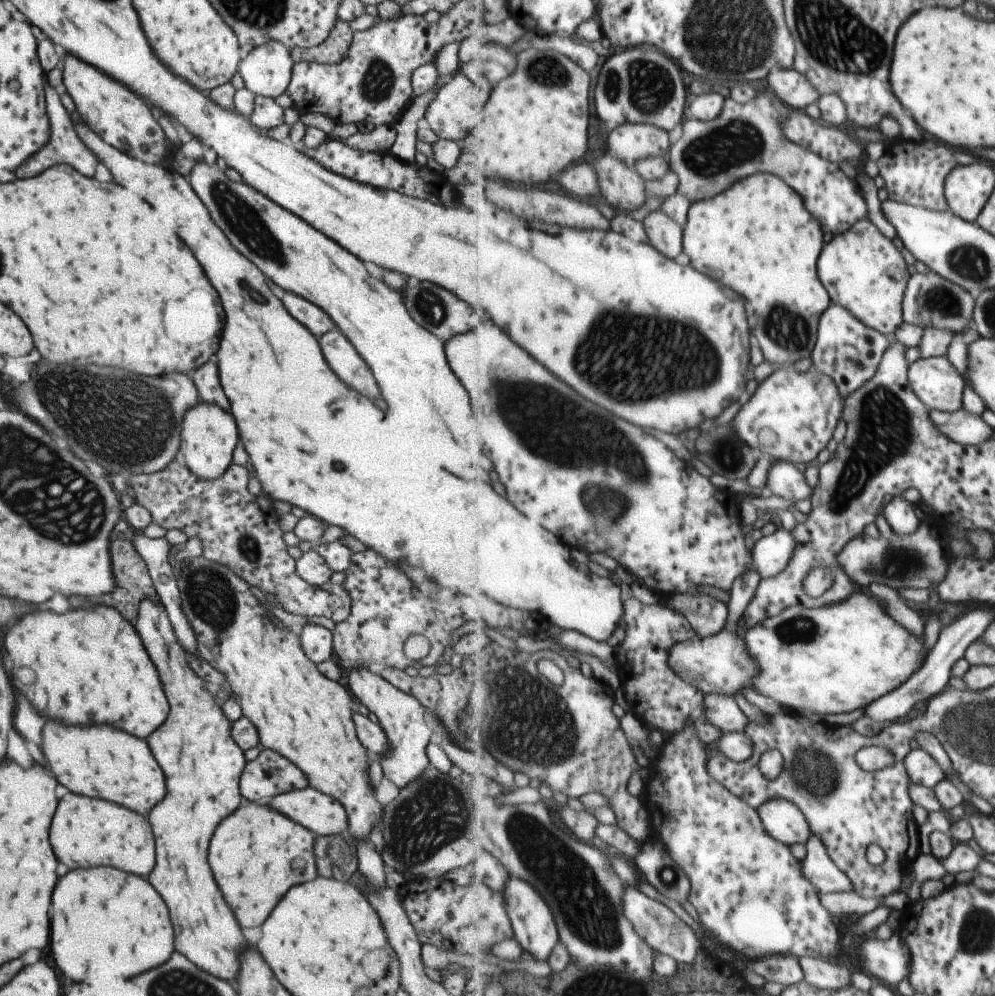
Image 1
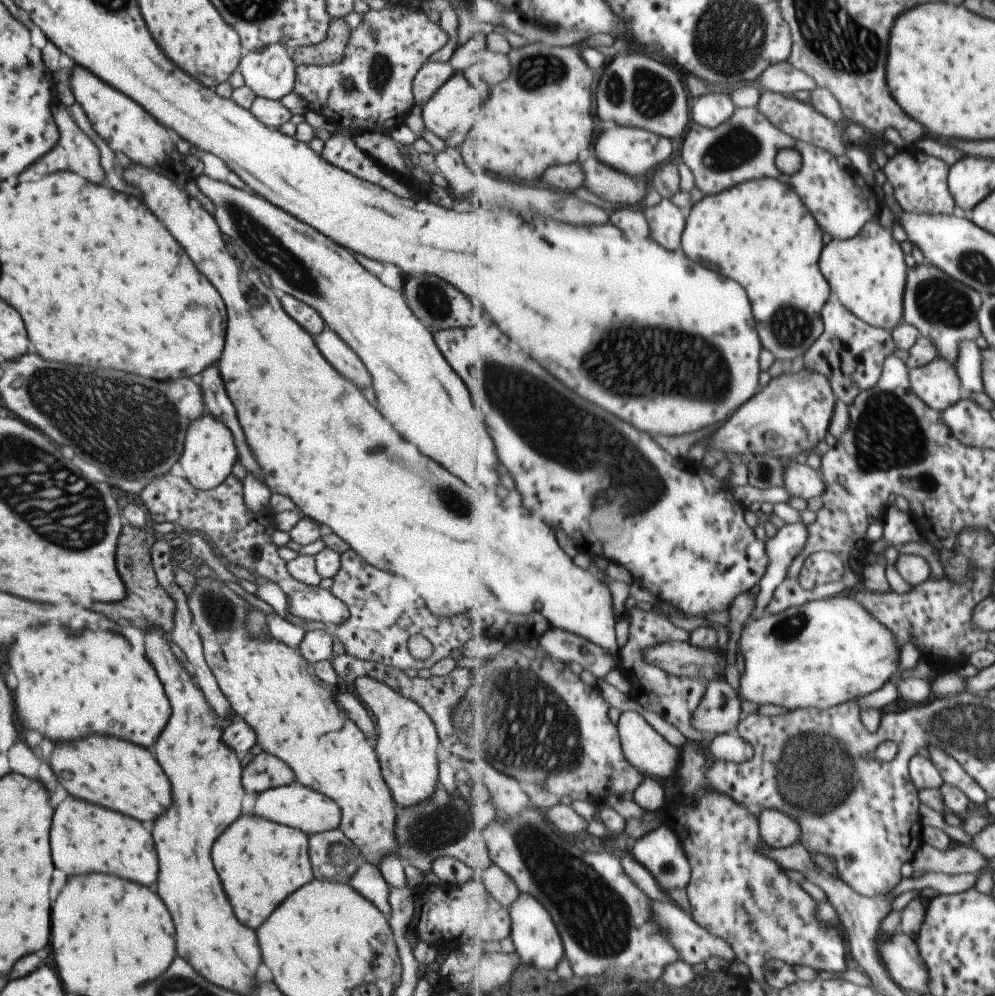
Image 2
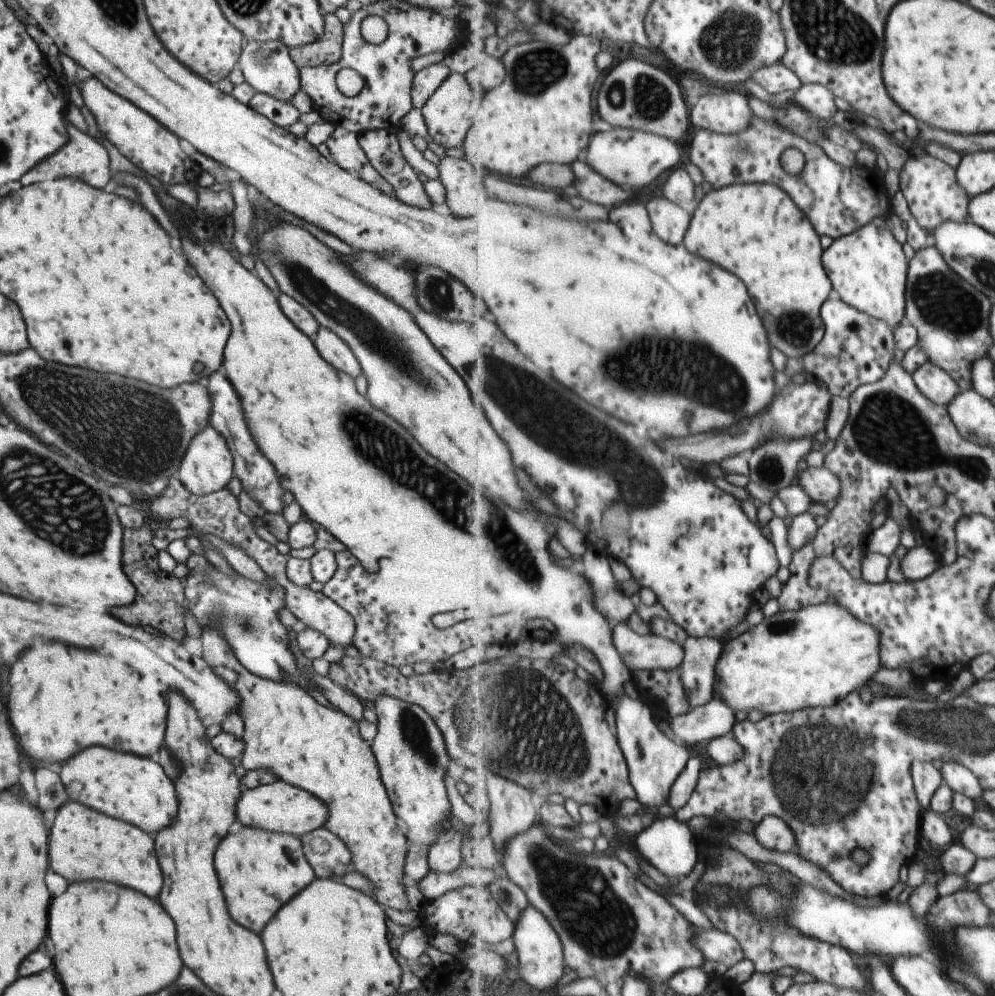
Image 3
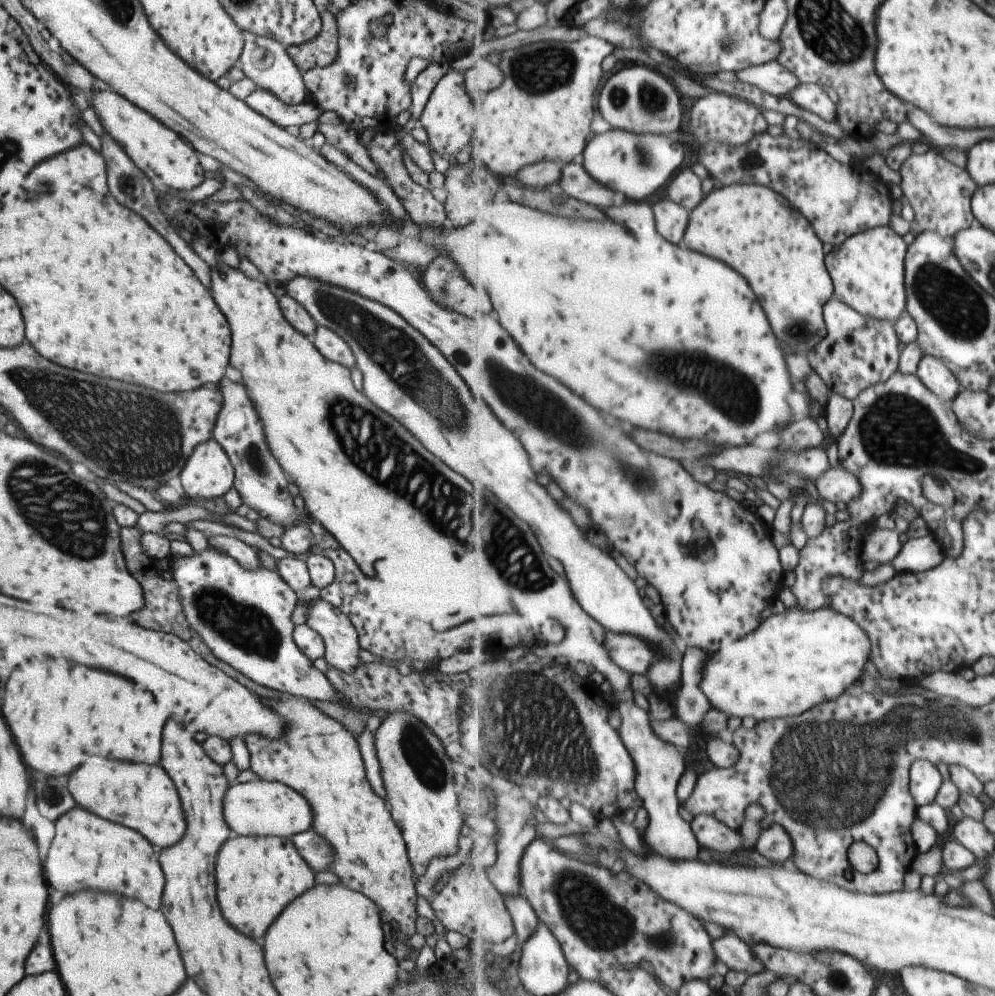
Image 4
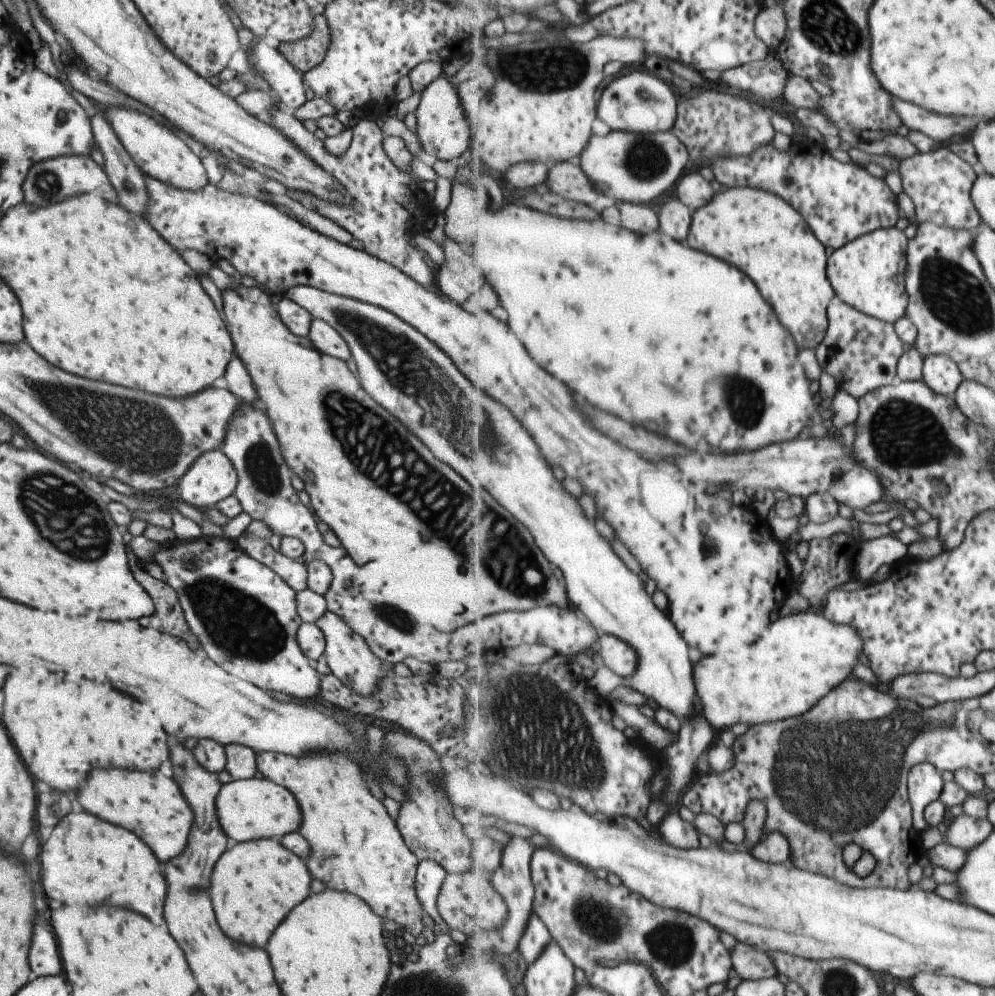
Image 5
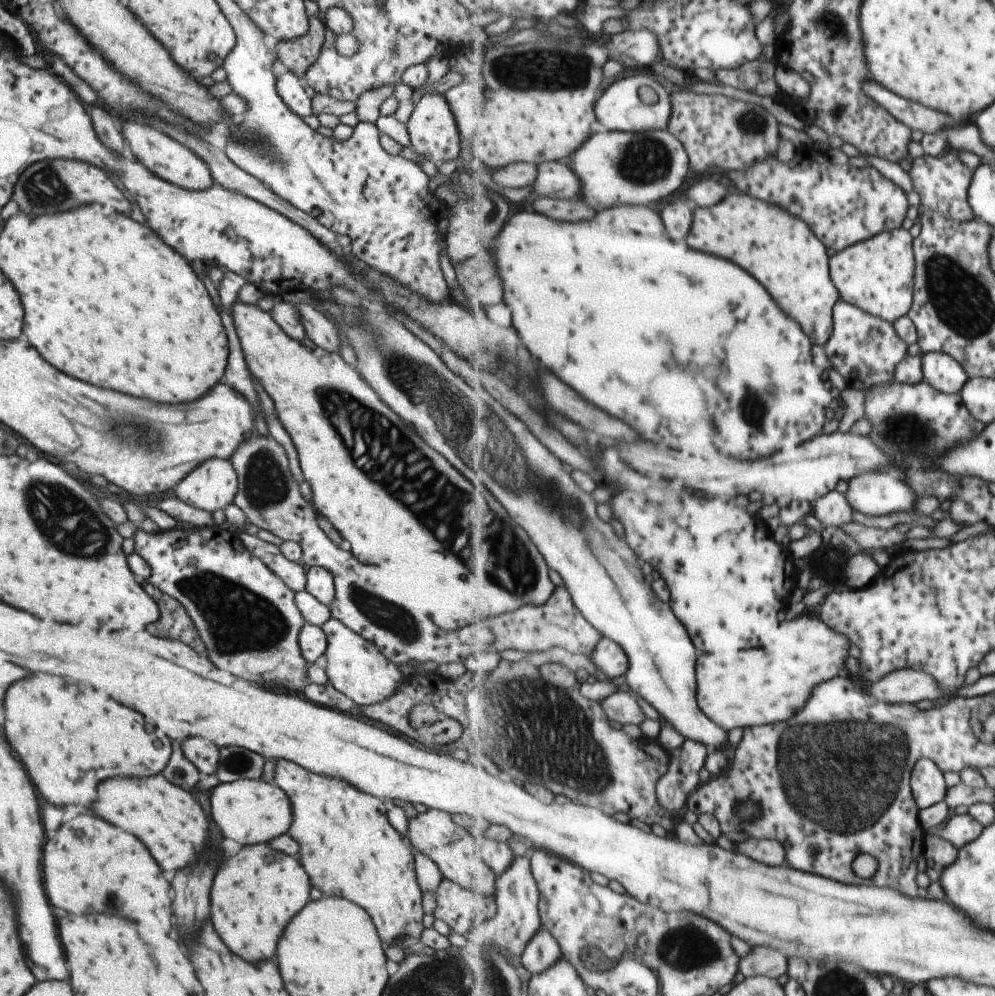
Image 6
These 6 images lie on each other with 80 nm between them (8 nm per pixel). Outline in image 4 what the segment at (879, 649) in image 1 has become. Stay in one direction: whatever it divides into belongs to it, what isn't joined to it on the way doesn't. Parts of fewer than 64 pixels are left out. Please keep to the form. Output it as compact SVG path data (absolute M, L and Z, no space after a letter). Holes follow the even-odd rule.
M827 604L814 611L789 608L783 613L772 614L743 640L725 644L725 648L717 652L707 648L703 650L709 654L709 660L705 664L701 686L711 704L728 714L728 717L737 716L741 719L752 716L762 721L799 716L823 702L839 698L863 676L865 664L871 661L872 640L856 620Z

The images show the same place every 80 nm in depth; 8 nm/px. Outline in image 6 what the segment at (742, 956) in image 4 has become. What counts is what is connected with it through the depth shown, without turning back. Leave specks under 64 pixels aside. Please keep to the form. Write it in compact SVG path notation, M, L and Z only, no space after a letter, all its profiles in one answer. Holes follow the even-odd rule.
M755 948L745 958L740 958L740 972L743 978L766 976L772 979L786 974L788 958L785 954L777 954L769 948Z

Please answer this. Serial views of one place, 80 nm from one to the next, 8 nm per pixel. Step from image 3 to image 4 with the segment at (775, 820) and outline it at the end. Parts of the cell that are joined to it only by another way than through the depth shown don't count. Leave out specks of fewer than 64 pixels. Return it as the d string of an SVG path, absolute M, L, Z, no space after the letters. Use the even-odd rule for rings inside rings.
M773 823L764 828L757 842L757 852L771 856L771 860L777 860L790 864L794 853L794 842L791 835L781 826L781 823Z

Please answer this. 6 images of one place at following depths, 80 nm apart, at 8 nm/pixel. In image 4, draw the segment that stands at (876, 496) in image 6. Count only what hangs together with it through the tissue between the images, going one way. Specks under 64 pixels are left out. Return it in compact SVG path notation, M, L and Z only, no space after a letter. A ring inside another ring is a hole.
M839 466L827 468L813 487L817 487L821 498L834 504L848 504L862 493L860 478Z

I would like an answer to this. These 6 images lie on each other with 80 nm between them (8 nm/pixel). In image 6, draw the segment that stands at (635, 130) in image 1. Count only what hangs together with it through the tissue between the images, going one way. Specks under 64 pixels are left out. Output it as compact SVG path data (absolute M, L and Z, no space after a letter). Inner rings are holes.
M659 130L659 132L609 132L609 134L593 134L581 148L581 152L570 157L570 165L577 171L582 182L582 196L593 204L607 204L607 206L619 206L619 204L647 204L660 203L673 192L681 190L685 186L685 180L689 176L688 149L672 132Z

